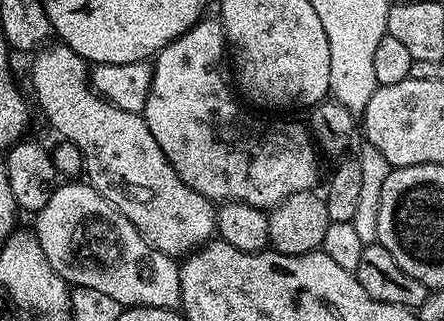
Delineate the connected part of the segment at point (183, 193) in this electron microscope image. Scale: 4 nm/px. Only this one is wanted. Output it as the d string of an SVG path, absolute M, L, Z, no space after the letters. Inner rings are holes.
M49 43L32 59L32 89L36 92L36 101L45 119L64 136L61 138L67 144L78 147L83 155L82 173L88 176L85 177L87 184L96 188L98 195L105 197L119 213L126 215L126 219L138 227L138 231L154 249L168 257L183 258L213 240L216 233L216 209L213 202L182 183L174 167L170 167L166 155L162 155L162 147L158 147L154 135L150 135L150 127L146 127L143 116L122 111L122 107L112 105L100 96L90 84L89 62L79 57L69 45Z

